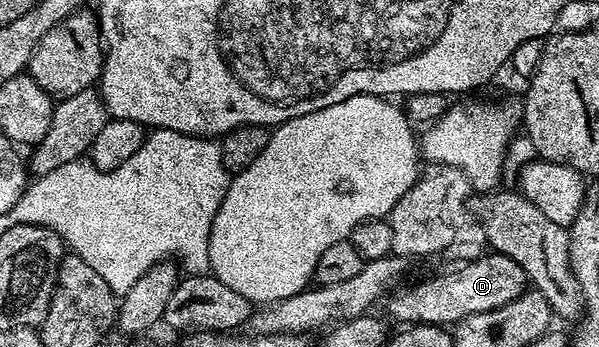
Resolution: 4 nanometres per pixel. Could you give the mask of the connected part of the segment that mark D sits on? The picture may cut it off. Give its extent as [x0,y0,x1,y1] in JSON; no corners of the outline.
[387,253,526,325]

